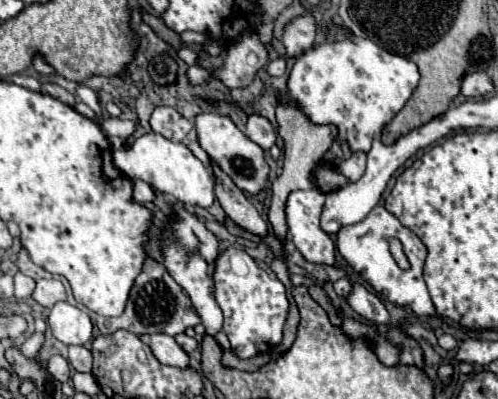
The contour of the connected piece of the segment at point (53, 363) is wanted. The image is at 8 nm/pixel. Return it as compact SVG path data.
M52 356L52 358L48 360L48 372L50 372L56 380L60 380L60 382L68 382L68 378L70 378L70 364L68 364L68 360L62 358L62 356Z

